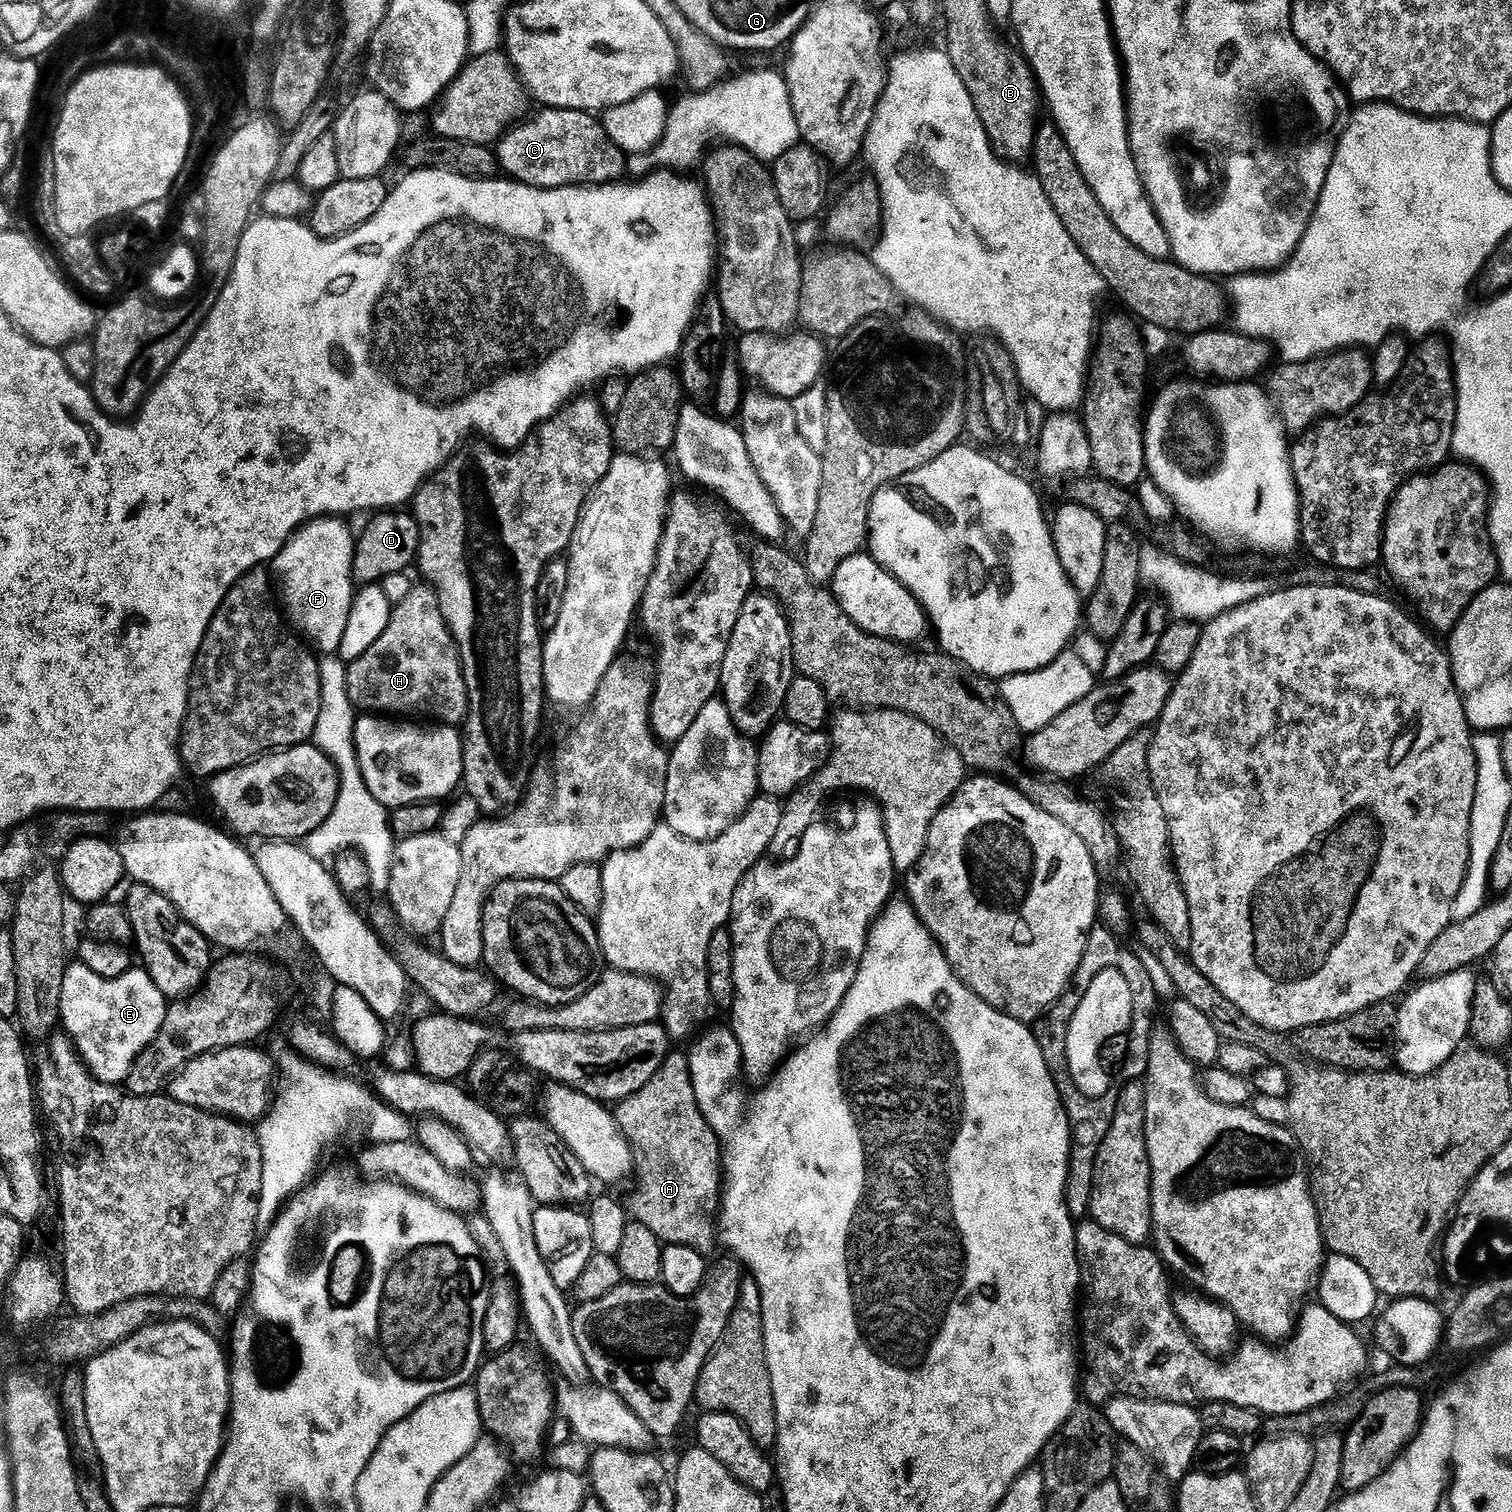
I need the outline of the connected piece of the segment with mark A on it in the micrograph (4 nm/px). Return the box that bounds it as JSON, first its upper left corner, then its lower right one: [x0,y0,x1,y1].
[614,1051,722,1258]

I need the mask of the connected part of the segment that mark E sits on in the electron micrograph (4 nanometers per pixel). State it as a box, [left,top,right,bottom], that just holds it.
[60,962,170,1085]

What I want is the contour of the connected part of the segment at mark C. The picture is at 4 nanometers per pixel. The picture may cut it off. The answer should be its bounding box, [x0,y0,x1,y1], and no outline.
[495,108,625,188]

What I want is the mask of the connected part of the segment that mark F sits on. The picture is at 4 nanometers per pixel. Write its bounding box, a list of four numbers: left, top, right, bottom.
[270,518,356,654]

